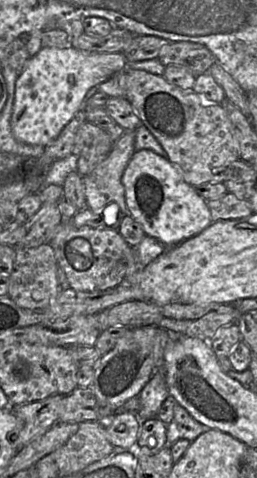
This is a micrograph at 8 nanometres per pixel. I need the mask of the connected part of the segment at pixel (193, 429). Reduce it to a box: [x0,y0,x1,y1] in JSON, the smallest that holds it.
[165,403,208,448]

